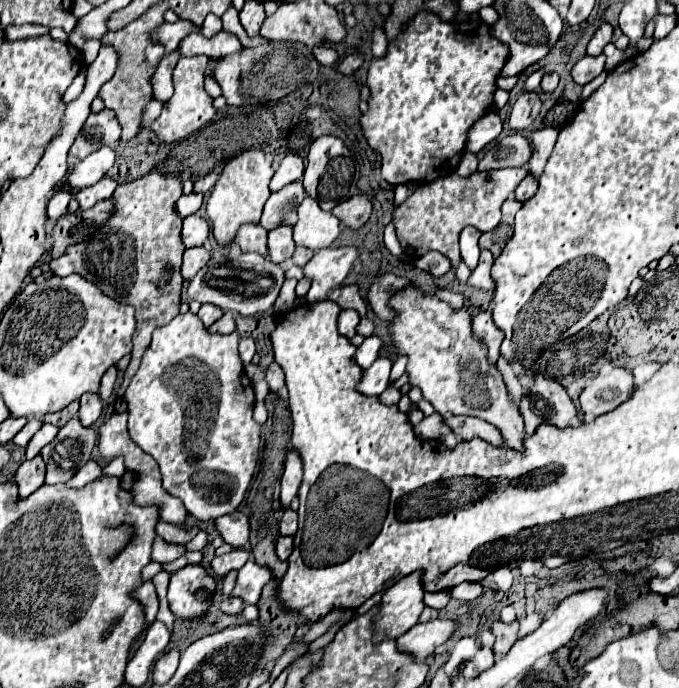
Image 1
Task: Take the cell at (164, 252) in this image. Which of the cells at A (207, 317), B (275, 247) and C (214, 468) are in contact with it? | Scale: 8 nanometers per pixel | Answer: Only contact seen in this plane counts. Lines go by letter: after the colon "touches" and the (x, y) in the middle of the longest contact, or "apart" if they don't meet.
A: apart
B: apart
C: touches (146, 349)

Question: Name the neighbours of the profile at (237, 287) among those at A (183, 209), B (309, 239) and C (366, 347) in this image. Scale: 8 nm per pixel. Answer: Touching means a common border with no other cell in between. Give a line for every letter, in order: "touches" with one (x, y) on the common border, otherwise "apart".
A: apart
B: apart
C: apart

